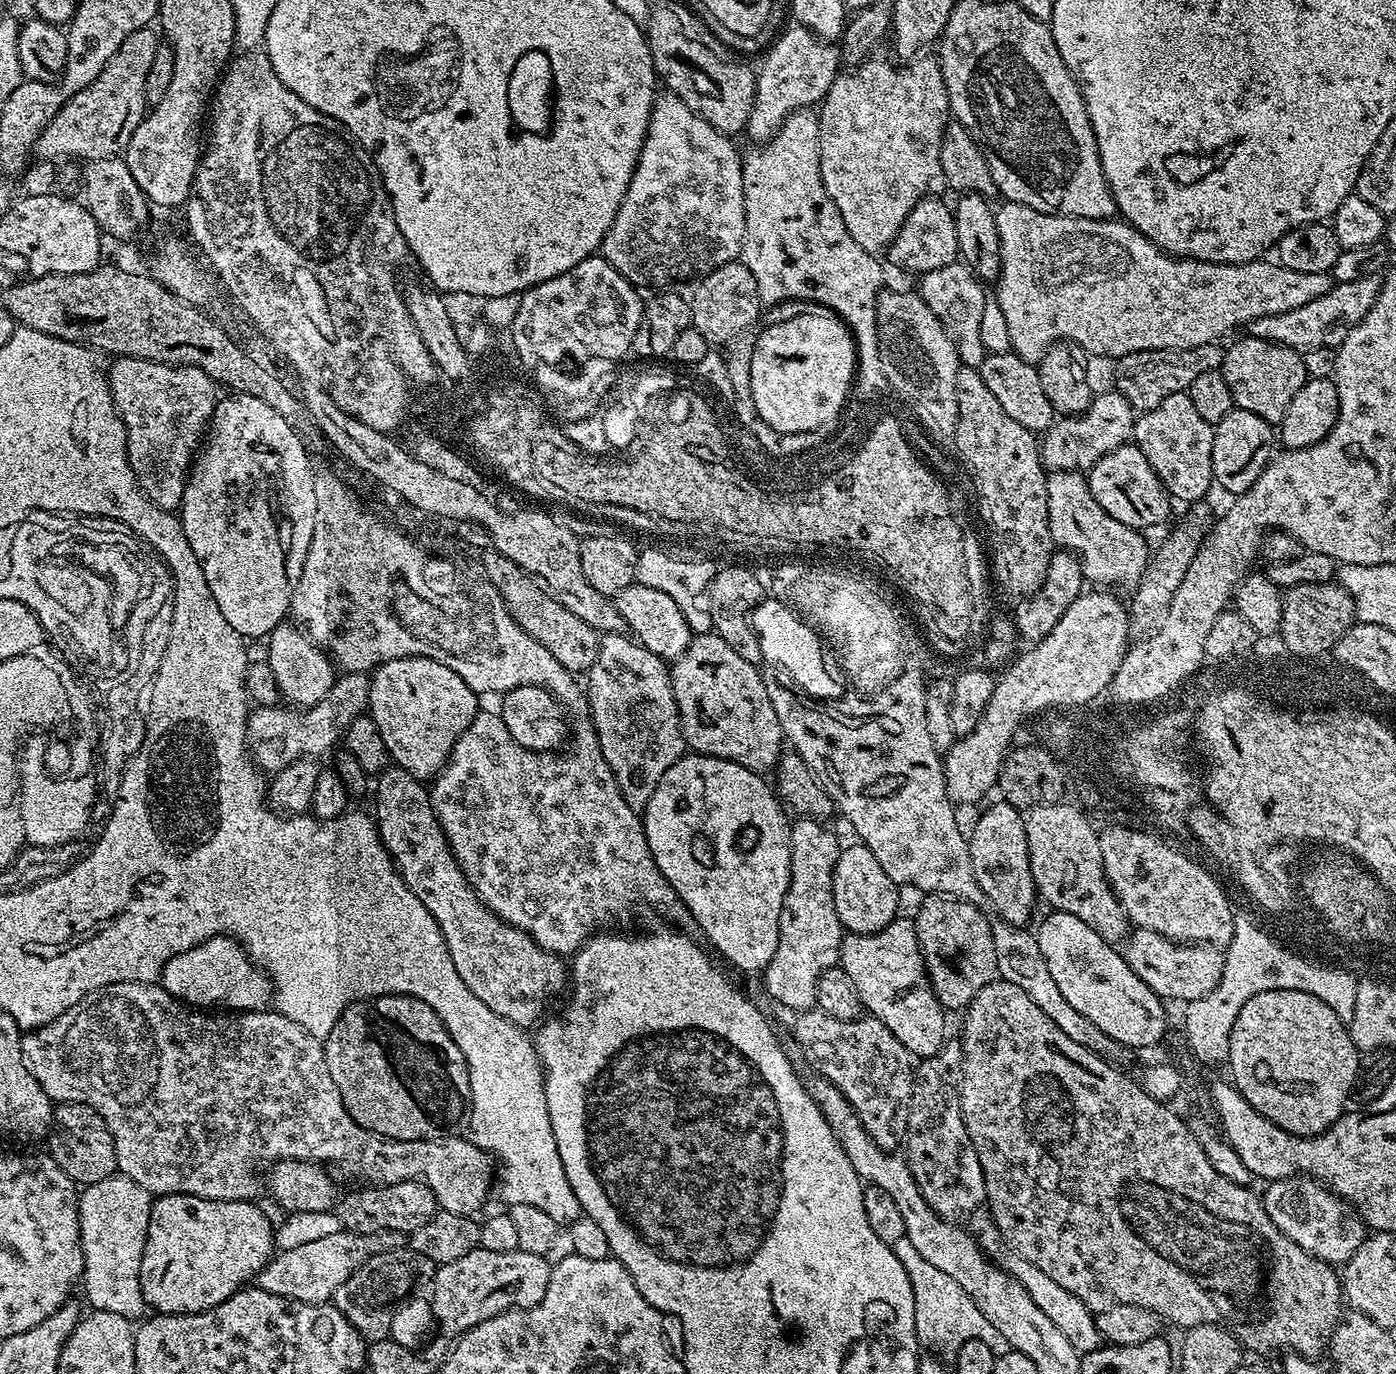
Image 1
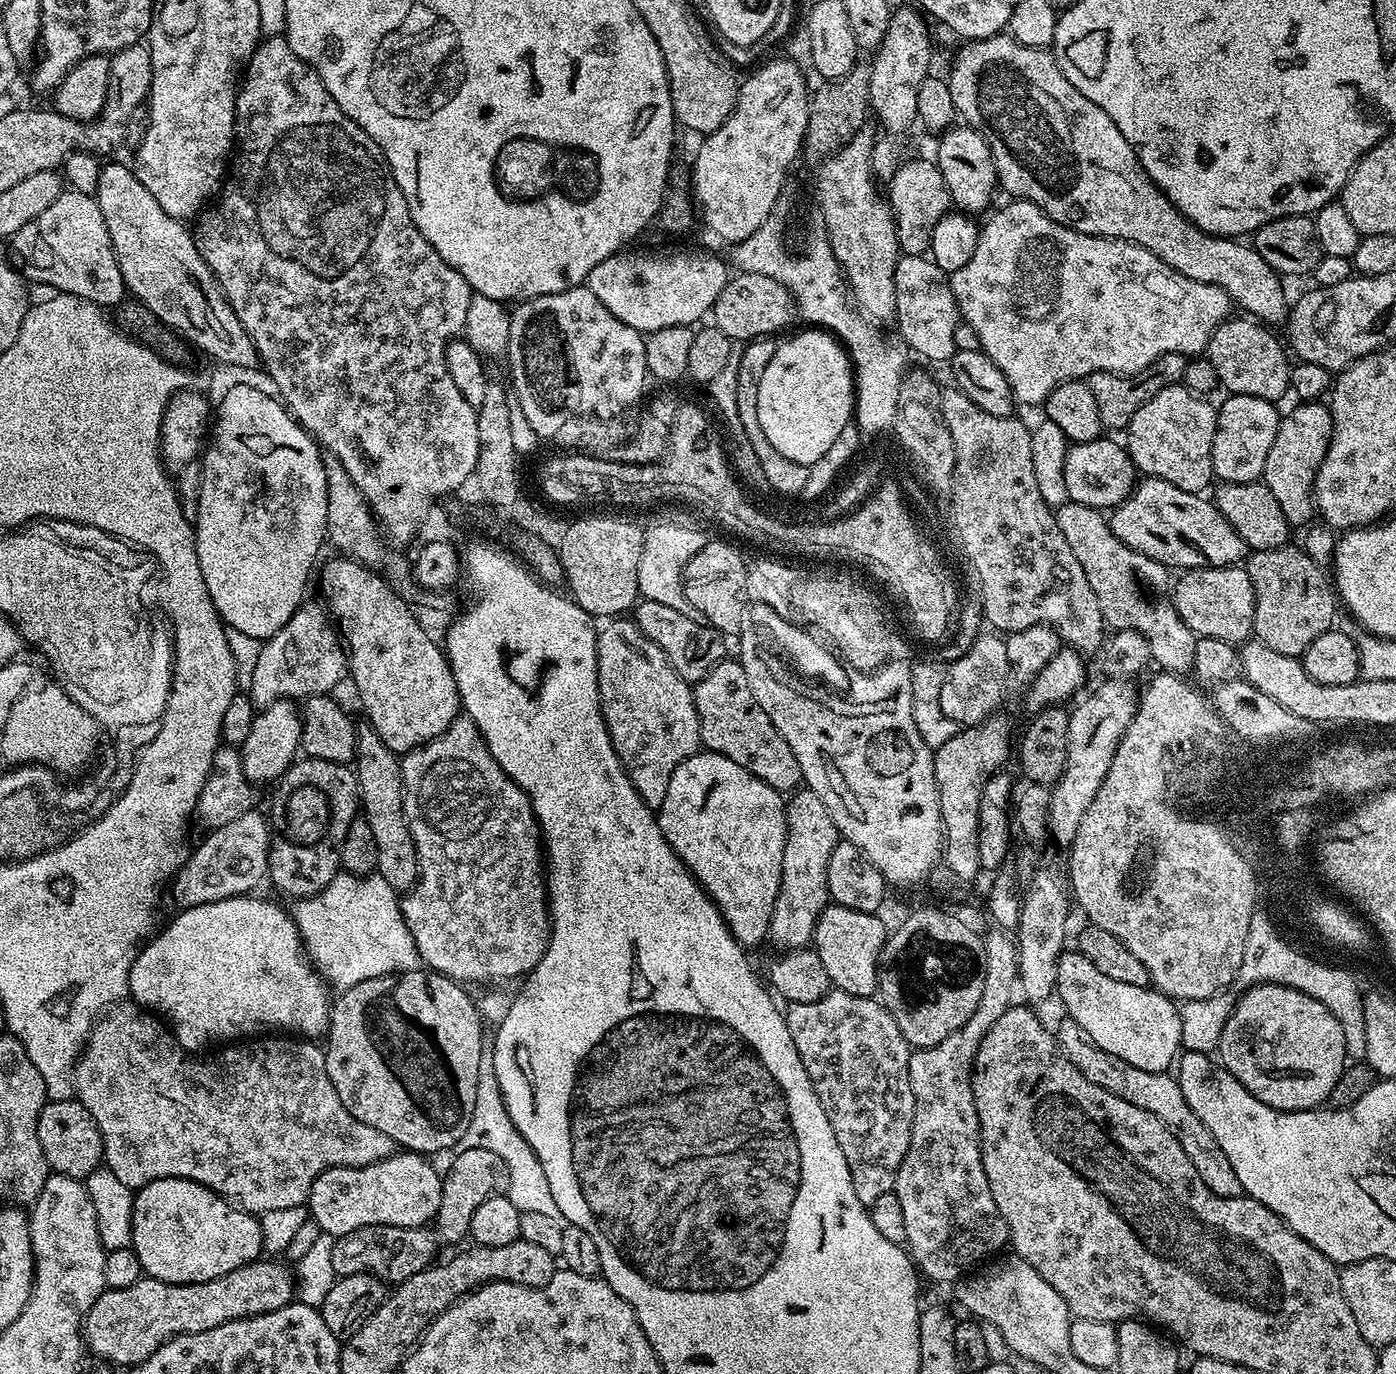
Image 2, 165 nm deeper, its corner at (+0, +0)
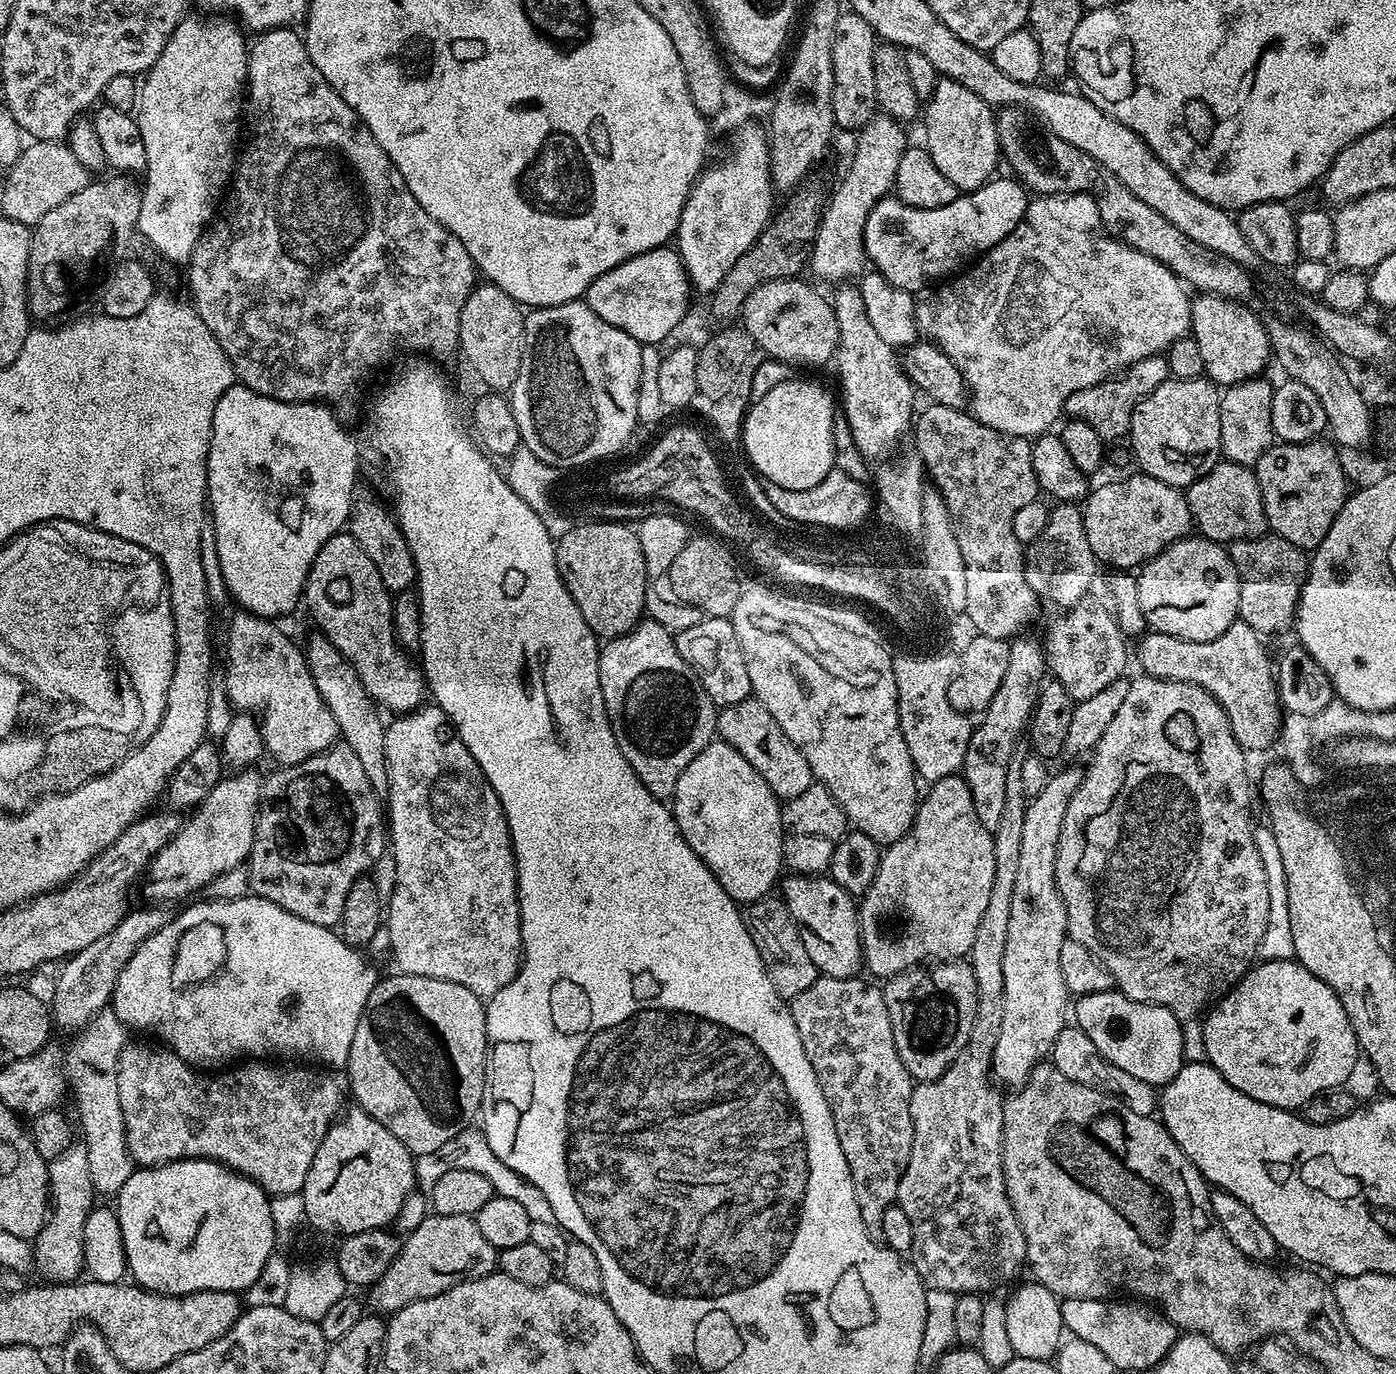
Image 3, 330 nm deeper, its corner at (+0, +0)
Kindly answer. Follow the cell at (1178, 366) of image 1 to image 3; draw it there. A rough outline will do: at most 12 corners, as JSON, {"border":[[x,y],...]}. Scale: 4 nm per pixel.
{"border":[[1142,358],[1070,394],[1063,415],[1105,442],[1125,439],[1138,402],[1169,378]]}

